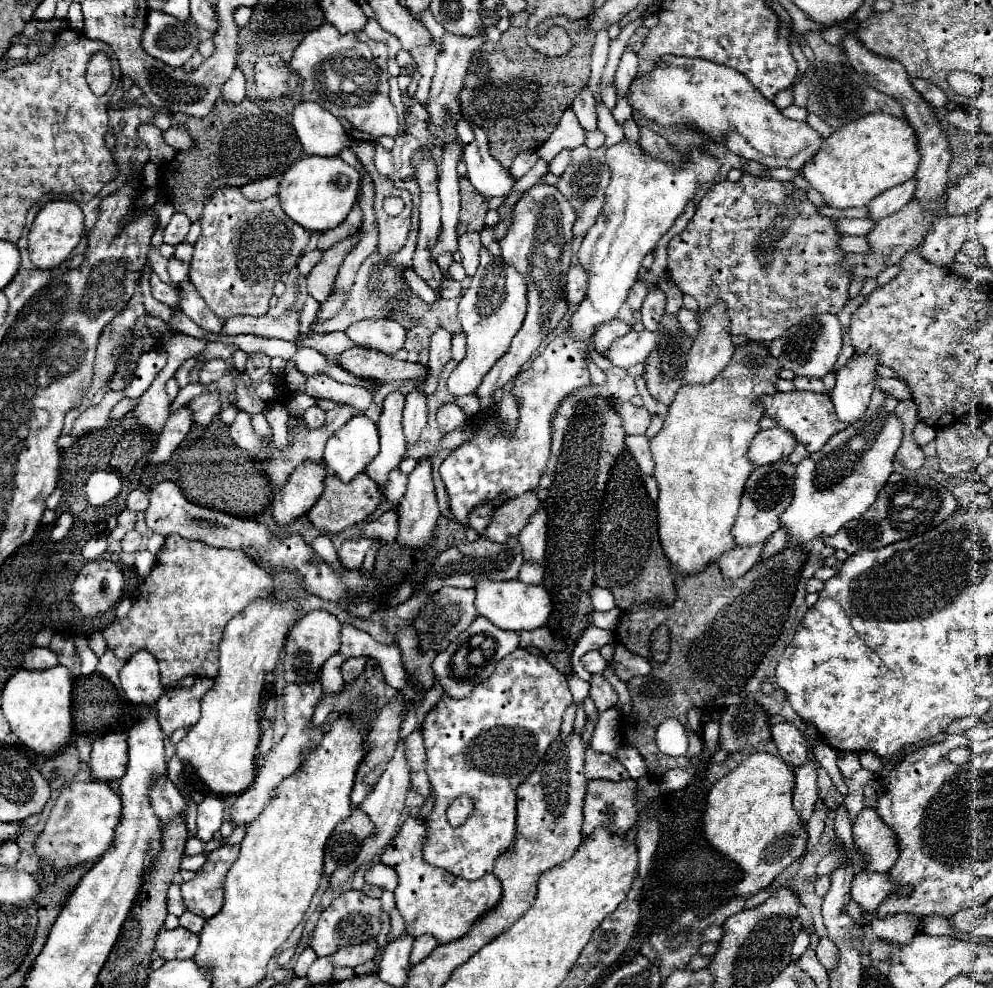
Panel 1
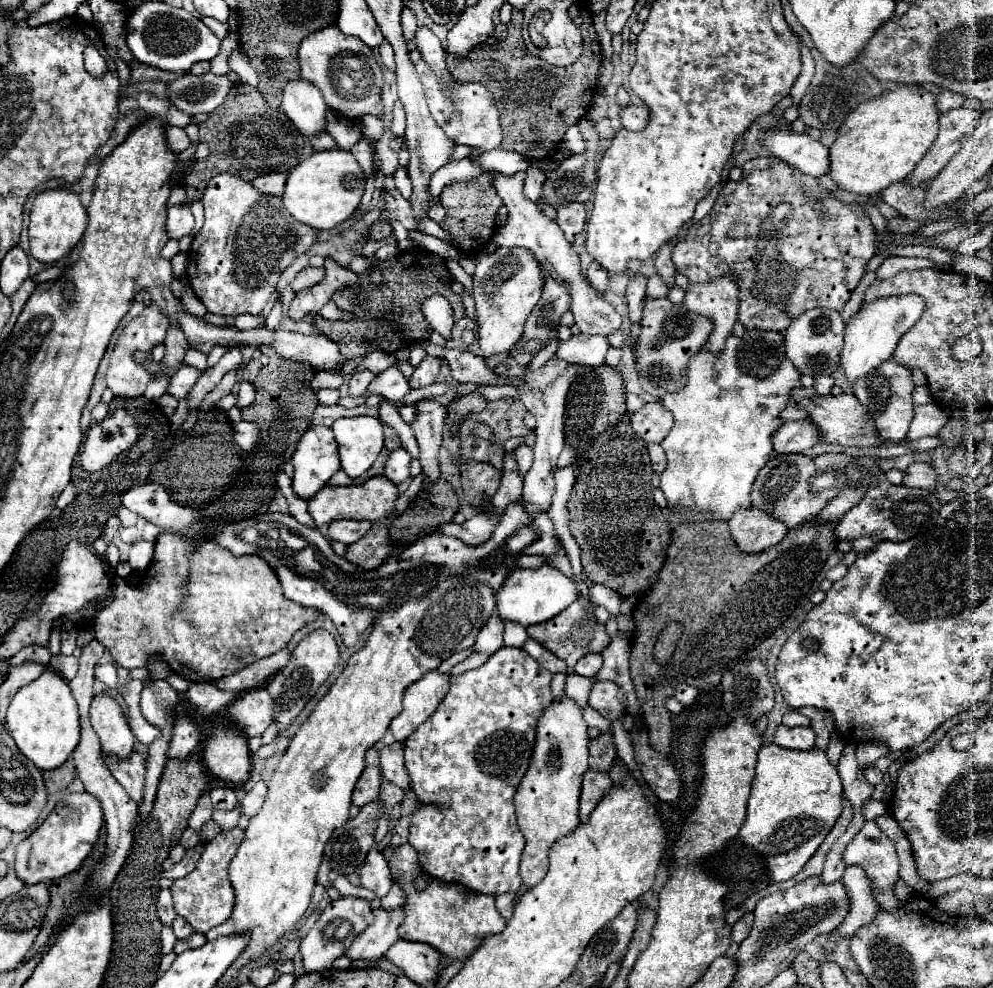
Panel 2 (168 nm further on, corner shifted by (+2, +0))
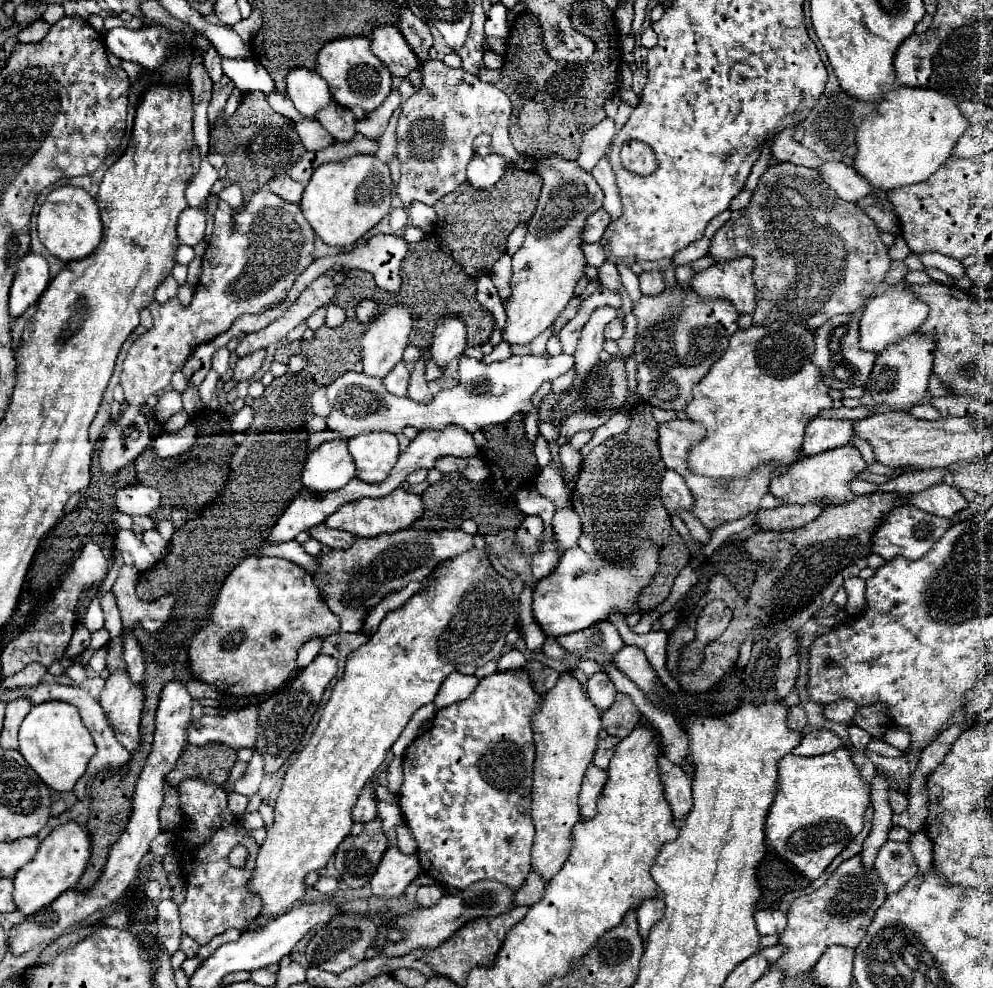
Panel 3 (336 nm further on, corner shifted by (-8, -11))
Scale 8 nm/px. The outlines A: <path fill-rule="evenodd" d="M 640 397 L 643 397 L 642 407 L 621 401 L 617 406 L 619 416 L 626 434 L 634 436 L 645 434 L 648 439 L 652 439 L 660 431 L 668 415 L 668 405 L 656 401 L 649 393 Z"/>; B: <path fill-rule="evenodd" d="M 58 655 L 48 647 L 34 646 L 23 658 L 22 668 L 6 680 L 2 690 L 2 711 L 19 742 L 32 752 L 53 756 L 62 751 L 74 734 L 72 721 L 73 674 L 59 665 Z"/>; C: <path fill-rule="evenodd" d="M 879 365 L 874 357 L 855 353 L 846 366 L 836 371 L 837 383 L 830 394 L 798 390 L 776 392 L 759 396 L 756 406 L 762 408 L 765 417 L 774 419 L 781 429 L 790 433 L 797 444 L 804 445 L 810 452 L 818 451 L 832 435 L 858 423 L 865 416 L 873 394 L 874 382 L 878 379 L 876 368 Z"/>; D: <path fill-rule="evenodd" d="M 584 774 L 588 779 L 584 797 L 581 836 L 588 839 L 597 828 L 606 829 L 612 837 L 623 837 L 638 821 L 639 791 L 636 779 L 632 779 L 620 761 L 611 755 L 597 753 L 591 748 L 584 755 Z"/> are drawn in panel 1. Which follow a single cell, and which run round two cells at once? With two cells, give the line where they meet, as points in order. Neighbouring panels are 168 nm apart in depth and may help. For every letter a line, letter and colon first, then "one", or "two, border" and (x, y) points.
A: two, border (642, 406), (650, 415), (650, 422), (644, 430), (645, 433)
B: two, border (57, 665), (43, 669), (22, 668)
C: two, border (830, 394), (829, 397), (836, 417), (847, 425)
D: two, border (629, 778), (622, 780), (608, 780), (604, 778), (588, 780)

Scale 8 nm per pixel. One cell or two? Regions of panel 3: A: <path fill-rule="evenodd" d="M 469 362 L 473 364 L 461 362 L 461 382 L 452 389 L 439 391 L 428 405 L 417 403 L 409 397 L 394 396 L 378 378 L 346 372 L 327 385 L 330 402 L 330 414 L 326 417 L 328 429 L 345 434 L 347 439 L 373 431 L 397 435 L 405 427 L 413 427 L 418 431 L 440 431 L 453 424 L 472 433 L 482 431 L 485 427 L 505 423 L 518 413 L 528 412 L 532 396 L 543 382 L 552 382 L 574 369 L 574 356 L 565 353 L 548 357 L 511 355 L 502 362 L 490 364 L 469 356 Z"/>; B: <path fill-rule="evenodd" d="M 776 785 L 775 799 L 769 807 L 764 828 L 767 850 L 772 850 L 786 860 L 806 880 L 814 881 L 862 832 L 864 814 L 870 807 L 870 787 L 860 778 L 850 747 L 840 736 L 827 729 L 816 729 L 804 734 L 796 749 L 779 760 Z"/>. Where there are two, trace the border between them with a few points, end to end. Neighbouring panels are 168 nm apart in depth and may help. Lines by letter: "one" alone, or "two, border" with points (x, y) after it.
A: one
B: two, border (845, 743), (832, 751), (819, 755), (804, 756), (791, 753)

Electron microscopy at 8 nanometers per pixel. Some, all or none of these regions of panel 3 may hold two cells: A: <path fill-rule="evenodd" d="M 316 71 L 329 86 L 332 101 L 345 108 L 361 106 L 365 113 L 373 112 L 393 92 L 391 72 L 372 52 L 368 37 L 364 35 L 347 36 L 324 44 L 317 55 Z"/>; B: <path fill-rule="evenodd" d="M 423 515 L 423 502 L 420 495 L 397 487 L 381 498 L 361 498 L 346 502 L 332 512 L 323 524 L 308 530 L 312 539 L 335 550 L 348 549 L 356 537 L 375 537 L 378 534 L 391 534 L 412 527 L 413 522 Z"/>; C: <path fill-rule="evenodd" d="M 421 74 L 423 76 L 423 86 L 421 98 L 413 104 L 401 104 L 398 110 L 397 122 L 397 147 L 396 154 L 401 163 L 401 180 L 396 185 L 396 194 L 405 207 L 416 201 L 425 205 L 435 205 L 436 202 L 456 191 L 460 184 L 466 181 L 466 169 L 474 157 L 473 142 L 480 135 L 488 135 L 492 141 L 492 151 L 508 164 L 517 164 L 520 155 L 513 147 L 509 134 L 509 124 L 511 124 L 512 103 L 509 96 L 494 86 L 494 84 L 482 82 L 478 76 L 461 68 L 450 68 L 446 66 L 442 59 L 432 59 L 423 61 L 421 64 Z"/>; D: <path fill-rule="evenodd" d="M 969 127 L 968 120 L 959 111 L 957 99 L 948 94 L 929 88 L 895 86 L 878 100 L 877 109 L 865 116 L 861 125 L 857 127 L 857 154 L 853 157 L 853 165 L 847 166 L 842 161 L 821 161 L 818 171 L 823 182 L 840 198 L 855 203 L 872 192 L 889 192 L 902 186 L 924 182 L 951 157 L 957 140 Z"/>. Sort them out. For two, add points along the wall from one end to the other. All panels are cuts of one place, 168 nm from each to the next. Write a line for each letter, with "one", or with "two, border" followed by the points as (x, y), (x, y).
A: one
B: two, border (324, 523), (327, 527), (350, 531), (356, 536)
C: one
D: two, border (852, 166), (864, 179), (873, 191)

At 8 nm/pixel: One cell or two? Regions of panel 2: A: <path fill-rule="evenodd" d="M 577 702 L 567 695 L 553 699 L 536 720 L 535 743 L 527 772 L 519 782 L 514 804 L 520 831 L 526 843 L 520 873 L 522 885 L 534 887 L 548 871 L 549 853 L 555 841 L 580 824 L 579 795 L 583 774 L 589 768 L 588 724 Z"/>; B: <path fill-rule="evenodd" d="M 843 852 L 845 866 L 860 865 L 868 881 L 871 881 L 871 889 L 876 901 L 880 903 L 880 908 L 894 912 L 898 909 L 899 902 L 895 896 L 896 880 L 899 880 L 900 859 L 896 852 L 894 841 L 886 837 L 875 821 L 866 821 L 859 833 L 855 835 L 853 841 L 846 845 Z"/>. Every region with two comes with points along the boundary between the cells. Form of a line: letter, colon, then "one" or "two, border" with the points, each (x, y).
A: one
B: one

